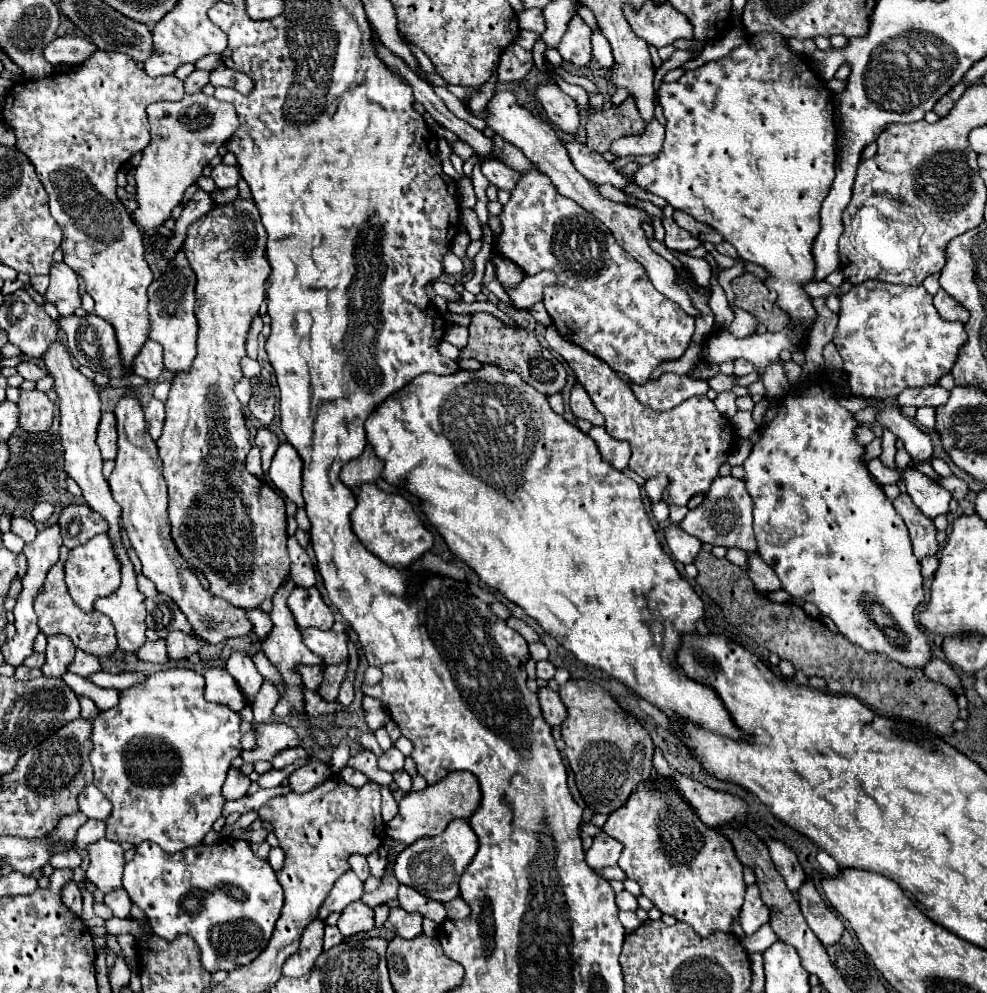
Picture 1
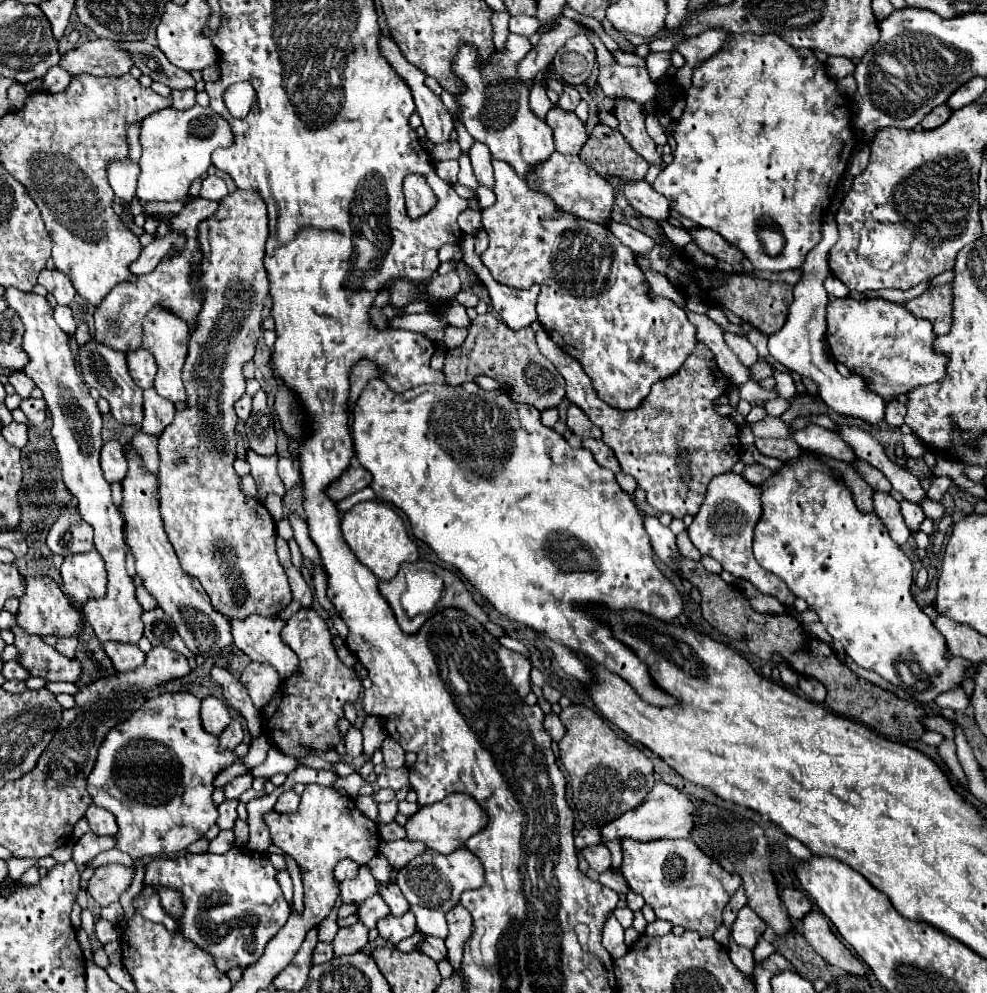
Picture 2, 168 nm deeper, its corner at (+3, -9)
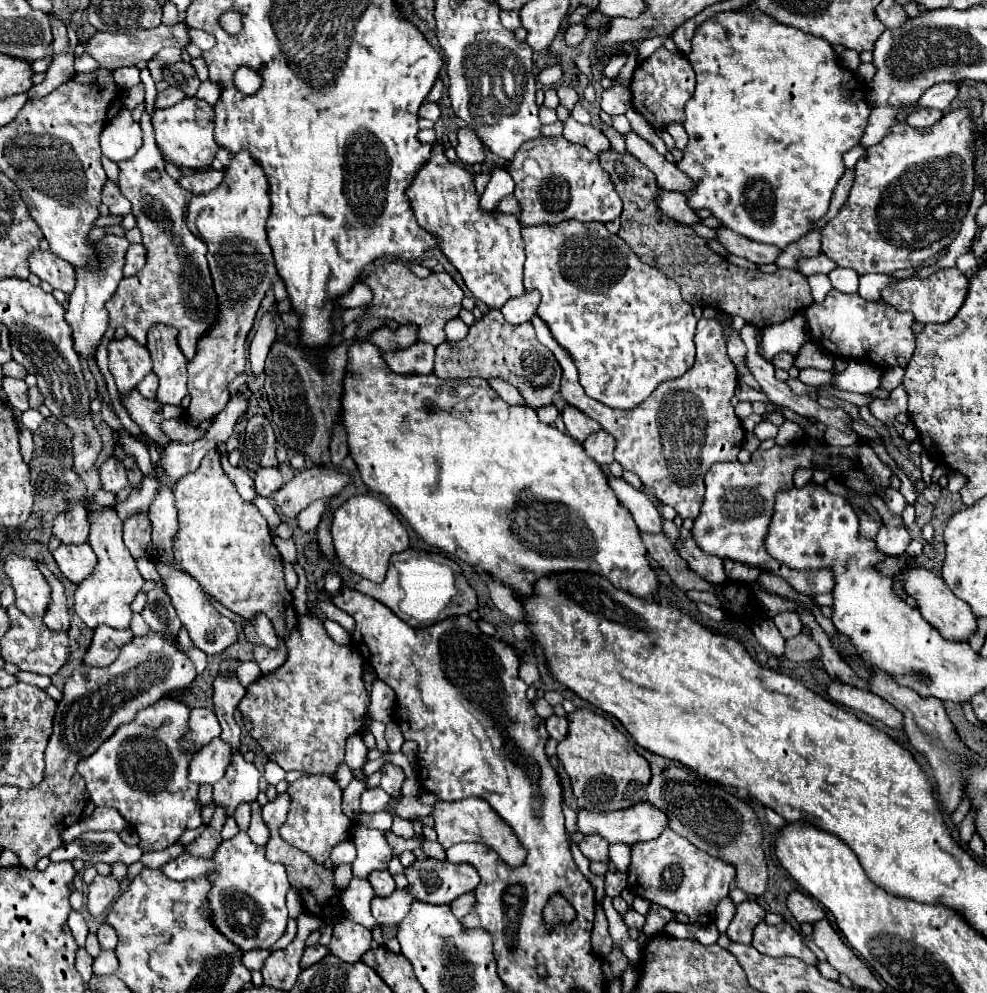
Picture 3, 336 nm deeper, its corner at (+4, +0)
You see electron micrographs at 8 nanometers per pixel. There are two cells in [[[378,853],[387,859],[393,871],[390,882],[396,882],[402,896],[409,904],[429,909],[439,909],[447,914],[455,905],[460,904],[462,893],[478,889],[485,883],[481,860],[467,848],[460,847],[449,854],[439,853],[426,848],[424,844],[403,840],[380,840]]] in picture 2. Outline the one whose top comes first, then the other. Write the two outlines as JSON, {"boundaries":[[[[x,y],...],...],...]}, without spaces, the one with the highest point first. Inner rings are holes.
{"boundaries":[[[[380,840],[378,853],[387,859],[393,871],[390,874],[390,882],[396,882],[396,875],[402,867],[405,867],[412,858],[425,852],[426,846],[418,842],[403,840]]],[[[464,846],[449,854],[426,848],[425,852],[412,858],[396,875],[396,885],[409,904],[439,909],[445,914],[460,904],[462,893],[478,889],[483,883],[485,877],[481,860]]]]}

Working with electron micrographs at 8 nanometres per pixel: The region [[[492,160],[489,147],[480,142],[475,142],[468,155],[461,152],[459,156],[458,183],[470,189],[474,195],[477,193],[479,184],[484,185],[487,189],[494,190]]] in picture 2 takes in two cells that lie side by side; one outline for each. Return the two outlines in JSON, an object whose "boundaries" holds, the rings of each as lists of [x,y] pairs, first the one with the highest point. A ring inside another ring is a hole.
{"boundaries":[[[[475,142],[468,154],[477,182],[487,189],[494,190],[493,158],[490,157],[490,149],[487,145]]],[[[461,152],[458,162],[460,165],[458,183],[460,183],[460,185],[464,185],[464,187],[467,187],[467,189],[470,189],[470,191],[472,191],[472,194],[475,195],[477,193],[479,183],[475,178],[470,157],[468,157],[466,153]]]]}

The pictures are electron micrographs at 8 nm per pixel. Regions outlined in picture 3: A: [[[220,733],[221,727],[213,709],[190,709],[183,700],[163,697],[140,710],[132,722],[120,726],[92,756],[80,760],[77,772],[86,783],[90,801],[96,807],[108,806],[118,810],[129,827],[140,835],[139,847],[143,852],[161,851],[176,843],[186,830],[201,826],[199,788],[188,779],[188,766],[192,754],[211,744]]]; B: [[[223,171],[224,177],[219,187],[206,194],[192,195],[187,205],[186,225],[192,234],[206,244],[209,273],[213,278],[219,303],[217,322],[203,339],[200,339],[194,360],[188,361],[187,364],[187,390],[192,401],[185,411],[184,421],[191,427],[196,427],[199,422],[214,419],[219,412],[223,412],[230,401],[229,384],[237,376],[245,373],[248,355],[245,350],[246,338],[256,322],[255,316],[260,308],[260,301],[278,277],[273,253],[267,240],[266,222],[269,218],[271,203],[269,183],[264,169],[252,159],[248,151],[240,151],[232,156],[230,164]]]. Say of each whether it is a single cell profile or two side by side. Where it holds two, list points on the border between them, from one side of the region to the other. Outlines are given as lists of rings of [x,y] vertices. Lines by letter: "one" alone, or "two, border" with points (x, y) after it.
A: two, border (191, 709), (187, 729), (178, 742), (182, 752), (191, 754)
B: one

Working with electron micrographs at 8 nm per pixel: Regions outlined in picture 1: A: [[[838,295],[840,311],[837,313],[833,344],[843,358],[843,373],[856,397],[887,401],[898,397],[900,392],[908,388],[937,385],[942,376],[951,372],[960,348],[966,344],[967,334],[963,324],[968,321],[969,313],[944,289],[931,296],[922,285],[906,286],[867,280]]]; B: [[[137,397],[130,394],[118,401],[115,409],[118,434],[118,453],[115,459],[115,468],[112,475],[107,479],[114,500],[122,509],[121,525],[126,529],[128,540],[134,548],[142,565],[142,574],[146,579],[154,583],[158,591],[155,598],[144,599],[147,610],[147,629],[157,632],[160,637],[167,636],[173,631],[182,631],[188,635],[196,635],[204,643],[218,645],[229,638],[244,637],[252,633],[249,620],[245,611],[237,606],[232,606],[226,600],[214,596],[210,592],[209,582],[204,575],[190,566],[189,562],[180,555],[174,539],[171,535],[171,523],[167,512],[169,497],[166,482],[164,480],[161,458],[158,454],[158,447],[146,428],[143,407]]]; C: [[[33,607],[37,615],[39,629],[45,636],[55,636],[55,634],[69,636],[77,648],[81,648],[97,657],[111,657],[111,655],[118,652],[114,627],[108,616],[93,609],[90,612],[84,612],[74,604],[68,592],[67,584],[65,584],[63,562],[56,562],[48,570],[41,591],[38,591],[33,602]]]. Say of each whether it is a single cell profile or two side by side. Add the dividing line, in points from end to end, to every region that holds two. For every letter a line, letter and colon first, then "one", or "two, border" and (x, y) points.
A: two, border (933, 296), (933, 307), (939, 315), (946, 320), (958, 321), (962, 325)
B: two, border (159, 593), (167, 595), (171, 599), (183, 614), (192, 633)
C: one

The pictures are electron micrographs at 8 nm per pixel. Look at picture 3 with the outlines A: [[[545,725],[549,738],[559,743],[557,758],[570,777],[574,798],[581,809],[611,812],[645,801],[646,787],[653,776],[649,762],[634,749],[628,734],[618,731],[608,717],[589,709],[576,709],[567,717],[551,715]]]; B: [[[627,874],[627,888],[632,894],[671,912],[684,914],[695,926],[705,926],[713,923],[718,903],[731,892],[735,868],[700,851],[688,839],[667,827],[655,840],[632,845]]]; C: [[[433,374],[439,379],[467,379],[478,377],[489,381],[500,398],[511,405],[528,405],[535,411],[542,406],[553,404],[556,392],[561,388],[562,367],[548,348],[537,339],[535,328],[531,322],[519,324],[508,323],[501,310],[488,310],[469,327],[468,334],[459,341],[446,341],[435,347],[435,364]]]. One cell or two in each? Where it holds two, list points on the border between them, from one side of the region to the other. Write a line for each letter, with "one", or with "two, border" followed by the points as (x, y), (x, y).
A: two, border (567, 717), (567, 735), (558, 742)
B: one
C: two, border (488, 380), (491, 378), (501, 378), (509, 382), (527, 404)

